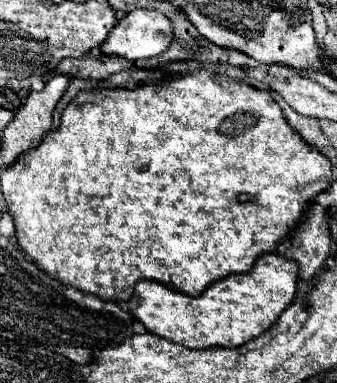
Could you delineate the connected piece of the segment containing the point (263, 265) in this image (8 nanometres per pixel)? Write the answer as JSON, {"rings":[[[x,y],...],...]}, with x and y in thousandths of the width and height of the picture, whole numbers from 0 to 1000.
{"rings":[[[816,661],[774,666],[745,708],[674,718],[626,739],[591,775],[561,775],[466,734],[412,734],[383,781],[383,807],[436,864],[561,911],[703,906],[786,869],[864,796],[881,755],[881,687]]]}

